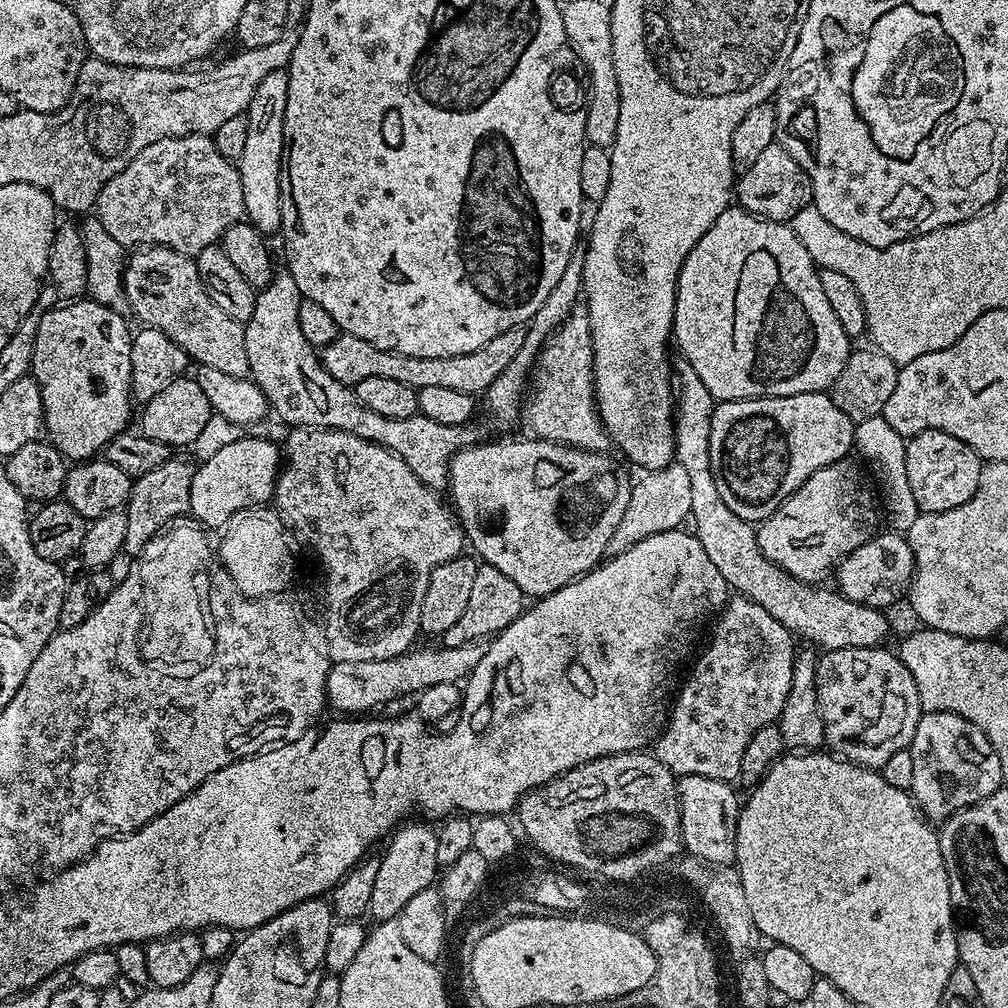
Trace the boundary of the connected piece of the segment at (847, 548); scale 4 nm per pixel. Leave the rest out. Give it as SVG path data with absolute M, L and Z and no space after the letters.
M845 458L814 470L794 494L785 496L774 514L759 521L756 541L765 558L791 576L816 582L827 568L835 569L845 556L877 535L878 500L864 481L861 465L853 460Z

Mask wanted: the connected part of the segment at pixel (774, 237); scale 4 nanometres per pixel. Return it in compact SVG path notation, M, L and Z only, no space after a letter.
M729 206L722 214L718 214L715 222L698 238L694 250L690 250L690 254L678 274L678 282L676 283L676 305L674 306L674 318L672 319L672 334L675 347L676 344L680 347L679 355L686 362L690 362L694 374L698 374L698 378L702 378L702 386L706 386L706 390L710 390L710 394L718 402L721 400L753 400L759 396L789 396L790 394L806 394L807 392L828 392L832 383L838 378L838 374L842 374L842 366L846 366L850 351L850 345L848 345L850 344L850 337L846 334L846 330L842 330L842 325L838 322L838 317L834 315L834 310L830 310L830 302L826 302L826 294L822 294L818 265L810 258L806 246L802 246L802 242L798 242L795 231L787 223L779 220L763 220L761 216L753 216L752 213L739 206Z

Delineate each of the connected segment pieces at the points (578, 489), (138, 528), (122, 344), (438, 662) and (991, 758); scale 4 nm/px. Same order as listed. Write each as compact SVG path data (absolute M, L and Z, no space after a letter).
M527 439L508 440L505 444L477 443L475 446L461 448L453 456L452 463L448 465L448 484L450 489L452 488L452 500L456 503L456 508L454 507L455 515L458 517L458 523L470 548L472 544L473 550L471 549L471 551L483 563L494 566L494 570L502 570L502 574L506 574L506 578L510 578L510 582L514 582L514 586L518 586L524 592L525 597L539 598L549 596L562 586L572 583L577 576L592 571L597 564L605 559L610 534L614 534L614 530L618 530L618 522L622 522L622 514L626 514L626 502L630 498L632 490L629 481L620 480L615 466L612 465L611 458L599 456L599 451L585 450L579 446L565 446L551 440Z
M171 458L156 470L134 480L126 505L128 517L123 547L125 553L129 552L129 557L139 556L141 550L151 540L156 539L161 530L169 527L177 518L183 517L180 516L183 512L189 511L193 471L193 465L188 465L184 460Z
M77 298L56 307L60 308L50 309L40 321L35 321L30 375L40 388L44 407L42 428L47 439L69 461L83 462L101 453L116 435L129 427L128 404L132 383L130 346L133 333L128 332L127 322L116 310L99 299Z
M479 643L463 644L460 648L424 648L421 652L409 650L404 655L386 658L382 661L362 661L362 662L340 662L333 663L328 669L328 676L324 682L324 695L327 703L337 708L340 714L368 714L371 708L380 708L383 704L388 704L391 700L396 700L399 696L408 696L411 692L415 694L424 693L428 687L436 686L439 683L455 684L463 681L468 673L478 666L482 658L484 648Z
M923 713L907 750L913 759L910 795L929 821L943 822L1002 787L998 754L987 736L956 713Z

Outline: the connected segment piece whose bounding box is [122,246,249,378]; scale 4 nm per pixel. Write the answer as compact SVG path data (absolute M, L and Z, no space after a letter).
M148 246L127 259L122 294L145 327L160 330L197 365L243 378L249 371L243 325L210 300L198 278L195 261L172 248Z

